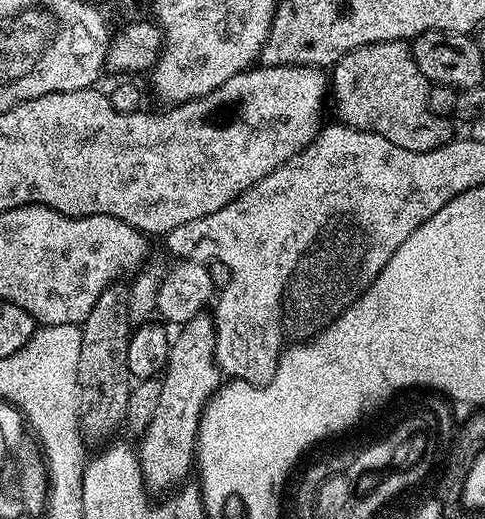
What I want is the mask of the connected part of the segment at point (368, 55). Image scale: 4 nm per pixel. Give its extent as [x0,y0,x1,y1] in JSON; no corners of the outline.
[331,41,454,152]

